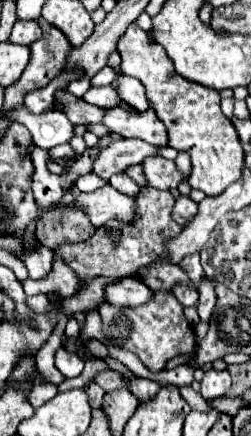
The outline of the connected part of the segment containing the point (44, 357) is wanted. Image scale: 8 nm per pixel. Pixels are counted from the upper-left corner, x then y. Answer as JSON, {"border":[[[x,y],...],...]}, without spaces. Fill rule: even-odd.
{"border":[[[61,314],[59,316],[59,322],[46,342],[45,346],[37,352],[35,356],[36,364],[39,373],[48,381],[54,384],[61,384],[65,377],[55,367],[54,357],[56,351],[62,346],[61,339],[65,331],[67,324],[67,318]]]}

